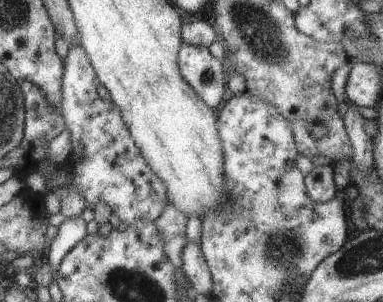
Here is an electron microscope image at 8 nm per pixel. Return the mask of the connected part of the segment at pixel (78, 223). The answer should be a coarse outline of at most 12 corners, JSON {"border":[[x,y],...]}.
{"border":[[82,217],[66,218],[49,242],[45,261],[56,273],[62,259],[88,235]]}

